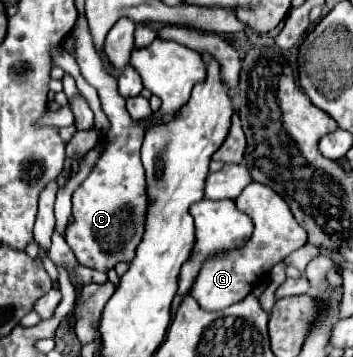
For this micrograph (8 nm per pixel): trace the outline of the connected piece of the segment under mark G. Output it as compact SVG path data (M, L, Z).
M250 182L242 194L234 200L236 208L244 214L248 214L254 222L254 234L248 240L248 244L240 250L232 250L230 254L222 258L212 258L206 262L190 290L190 296L200 304L202 310L224 310L226 306L232 306L234 302L240 302L248 292L252 292L260 282L268 278L268 272L274 264L282 262L290 252L302 248L306 244L306 230L294 222L294 216L290 214L290 208L274 190L268 186L262 186L258 182Z

